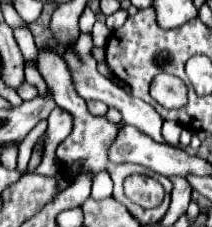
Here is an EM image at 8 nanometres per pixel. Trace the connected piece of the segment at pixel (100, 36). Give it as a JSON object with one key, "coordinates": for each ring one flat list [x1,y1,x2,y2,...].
{"coordinates":[[97,20,95,26,93,26,91,36,93,36,93,46,97,46,97,48,105,48,105,44,107,44,111,32,109,32,109,28,105,26,105,22,99,22,99,20]]}

